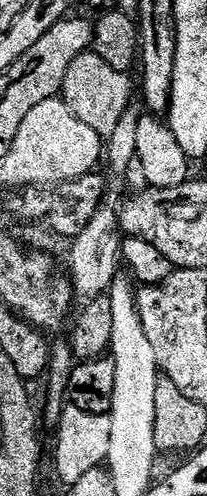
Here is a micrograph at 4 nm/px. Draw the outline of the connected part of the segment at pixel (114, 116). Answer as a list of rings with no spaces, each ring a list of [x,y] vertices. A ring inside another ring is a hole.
[[[78,52],[69,59],[60,83],[60,97],[76,116],[84,120],[92,132],[109,136],[128,106],[131,105],[130,82],[125,73],[117,71],[93,52]]]

